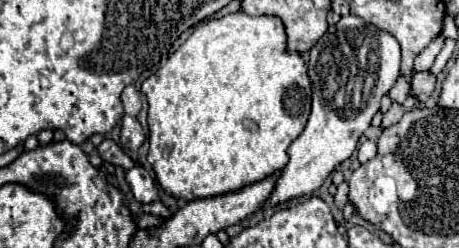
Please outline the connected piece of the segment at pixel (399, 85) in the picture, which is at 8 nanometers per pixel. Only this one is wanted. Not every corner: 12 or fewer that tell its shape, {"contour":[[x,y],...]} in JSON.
{"contour":[[400,77],[388,97],[402,103],[410,91],[410,77]]}

